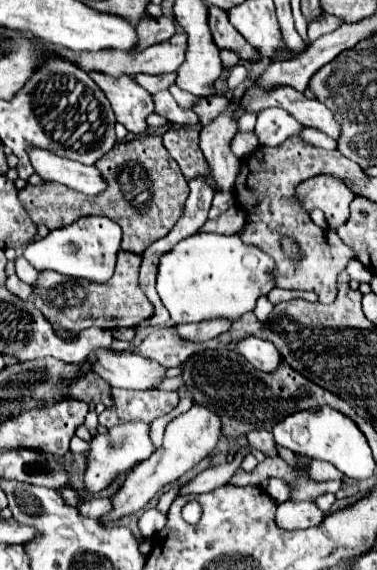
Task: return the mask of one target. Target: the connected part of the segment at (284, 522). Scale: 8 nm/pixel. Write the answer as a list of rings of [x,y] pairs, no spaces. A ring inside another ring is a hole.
[[[285,501],[277,507],[275,521],[283,529],[307,529],[319,525],[325,513],[311,501]]]

